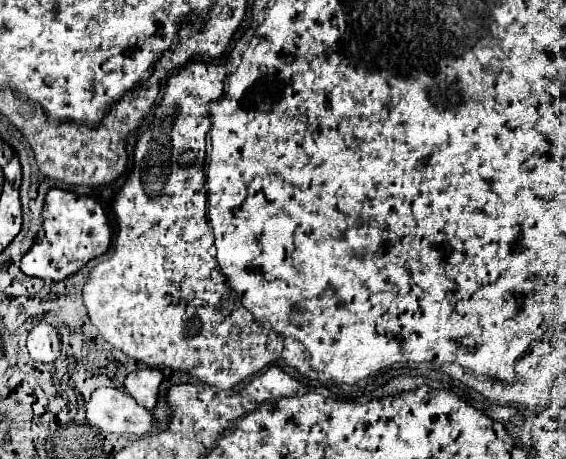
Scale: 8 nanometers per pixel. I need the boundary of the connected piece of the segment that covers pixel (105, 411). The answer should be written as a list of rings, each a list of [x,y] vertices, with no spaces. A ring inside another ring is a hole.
[[[97,389],[87,403],[87,421],[101,431],[137,437],[151,433],[155,425],[153,415],[119,389]]]

